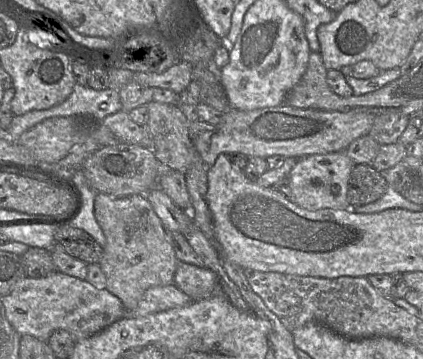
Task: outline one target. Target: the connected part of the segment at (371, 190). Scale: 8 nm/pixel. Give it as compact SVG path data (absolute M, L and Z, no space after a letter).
M357 164L353 167L347 185L349 205L361 206L379 200L388 183L372 165Z

